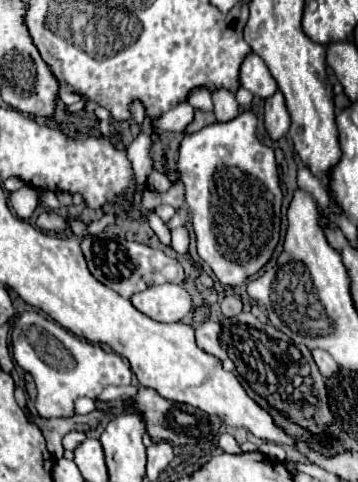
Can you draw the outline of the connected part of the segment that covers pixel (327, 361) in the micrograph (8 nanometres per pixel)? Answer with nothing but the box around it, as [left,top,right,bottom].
[312,349,338,377]

